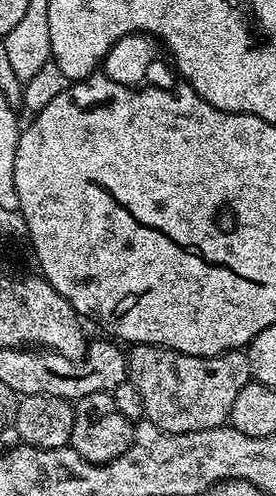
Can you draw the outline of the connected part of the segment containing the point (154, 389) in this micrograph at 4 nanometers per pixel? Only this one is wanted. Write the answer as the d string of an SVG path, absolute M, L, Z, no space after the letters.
M136 344L127 352L127 374L145 402L146 419L156 424L160 432L173 434L224 427L237 394L253 380L246 351L190 356L155 344Z

